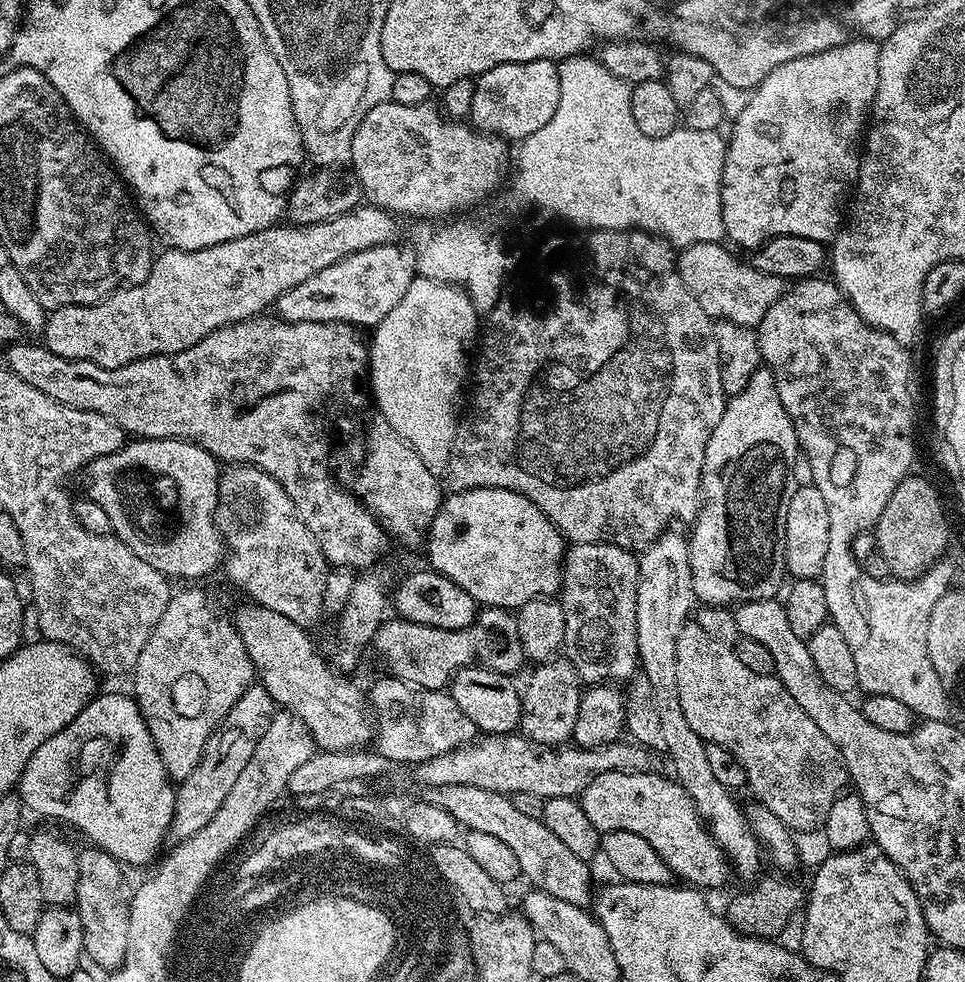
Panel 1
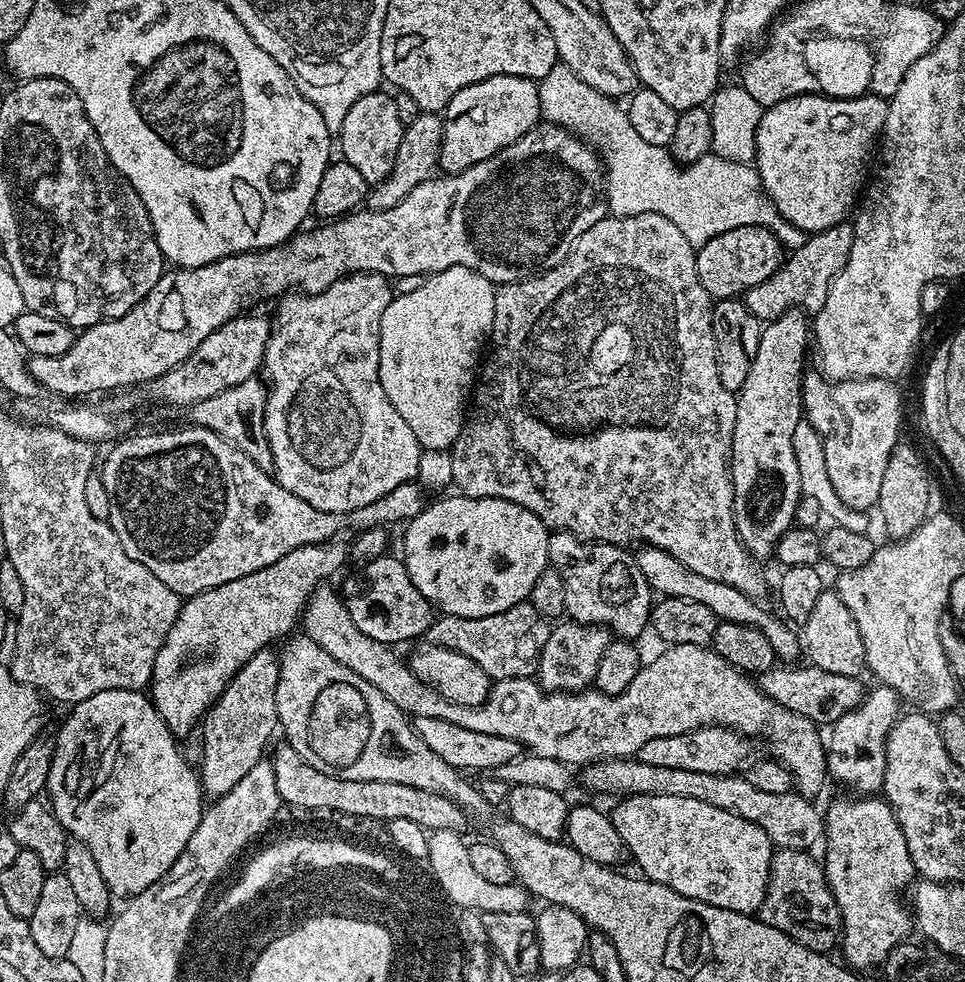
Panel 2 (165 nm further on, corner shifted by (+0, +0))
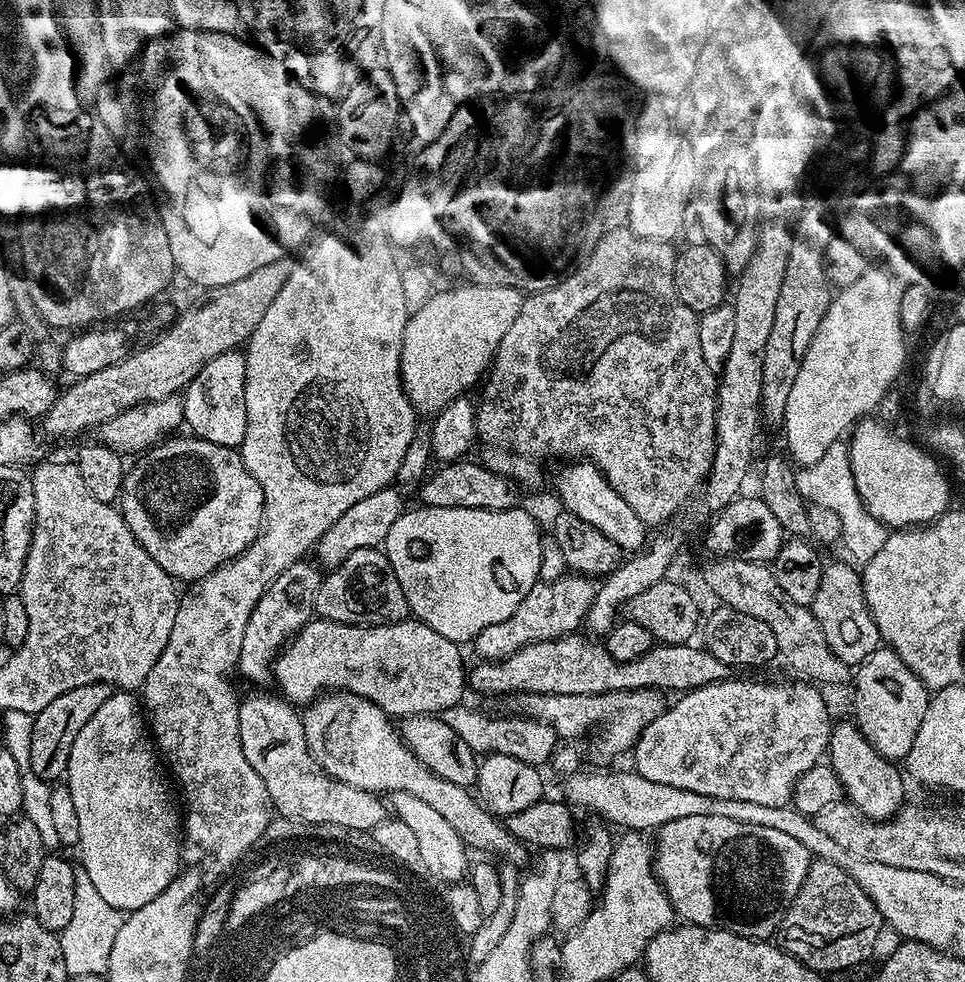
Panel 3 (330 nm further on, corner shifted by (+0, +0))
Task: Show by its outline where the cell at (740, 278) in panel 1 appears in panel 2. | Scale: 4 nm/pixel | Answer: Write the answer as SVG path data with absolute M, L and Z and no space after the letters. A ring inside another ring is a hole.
M848 222L809 235L805 239L808 241L793 256L791 253L779 270L766 278L766 282L743 293L742 299L750 314L757 316L761 322L767 322L793 310L803 310L808 314L820 312L834 278L846 266L846 258L850 258L850 246L855 237L852 224Z

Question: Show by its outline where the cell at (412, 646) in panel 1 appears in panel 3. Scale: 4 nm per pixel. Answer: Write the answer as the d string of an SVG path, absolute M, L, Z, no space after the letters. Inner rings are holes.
M565 574L554 582L540 580L518 602L518 610L506 618L506 622L494 622L494 626L486 626L477 634L474 647L481 661L505 660L510 658L518 650L530 646L534 642L546 642L547 640L557 640L563 636L573 635L576 628L585 623L590 606L596 597L598 584L593 577L583 574Z

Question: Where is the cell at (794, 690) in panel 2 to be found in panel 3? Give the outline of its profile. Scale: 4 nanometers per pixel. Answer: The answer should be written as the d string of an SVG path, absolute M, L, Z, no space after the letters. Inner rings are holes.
M573 634L557 640L534 642L505 660L476 662L466 672L469 689L484 696L496 696L502 692L533 692L534 694L590 694L603 692L629 692L638 688L655 688L665 693L683 694L695 688L717 684L729 679L730 669L726 662L718 662L703 646L692 648L691 643L657 643L642 658L634 662L618 662L599 639Z

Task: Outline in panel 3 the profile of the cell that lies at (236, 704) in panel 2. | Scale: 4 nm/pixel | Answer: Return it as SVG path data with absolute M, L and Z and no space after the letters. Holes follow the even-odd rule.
M305 558L294 562L294 566L286 566L286 570L282 570L282 574L270 582L262 598L258 598L258 606L254 606L250 613L250 622L246 622L238 672L250 683L260 684L256 686L264 686L267 680L269 683L273 679L276 657L280 655L281 648L313 619L316 591L320 588L322 572L310 561L311 559Z

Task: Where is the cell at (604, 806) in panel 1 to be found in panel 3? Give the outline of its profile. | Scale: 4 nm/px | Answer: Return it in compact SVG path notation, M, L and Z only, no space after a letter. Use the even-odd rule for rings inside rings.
M710 814L666 822L655 836L656 876L670 898L673 913L689 924L703 928L725 928L751 940L768 940L779 933L786 910L792 905L813 862L813 857L802 842L789 834L733 818L711 817Z

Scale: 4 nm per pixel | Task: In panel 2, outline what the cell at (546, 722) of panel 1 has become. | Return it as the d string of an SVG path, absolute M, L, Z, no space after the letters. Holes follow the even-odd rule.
M570 619L563 623L549 627L535 679L546 692L582 692L595 681L598 662L602 662L602 650L606 650L610 633L598 624L579 624Z

